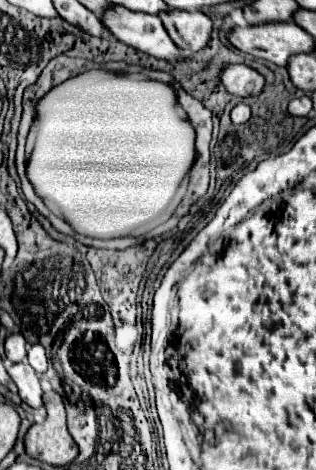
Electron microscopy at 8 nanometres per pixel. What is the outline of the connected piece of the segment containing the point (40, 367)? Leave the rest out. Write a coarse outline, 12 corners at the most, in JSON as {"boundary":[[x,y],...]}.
{"boundary":[[32,344],[28,362],[38,374],[46,372],[48,358],[42,344]]}

